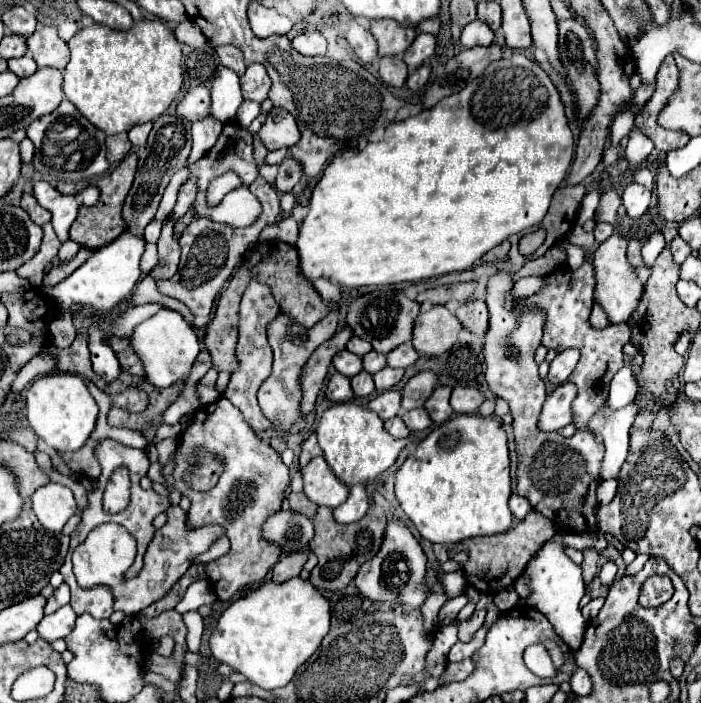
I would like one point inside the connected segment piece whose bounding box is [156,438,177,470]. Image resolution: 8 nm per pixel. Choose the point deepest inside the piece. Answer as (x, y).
(165, 448)

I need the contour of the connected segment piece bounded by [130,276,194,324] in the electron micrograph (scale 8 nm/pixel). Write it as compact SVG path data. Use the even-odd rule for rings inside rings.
M146 276L146 278L142 278L142 280L136 284L136 290L134 290L134 294L130 296L130 302L132 302L134 306L136 306L136 304L144 304L144 302L158 302L158 304L162 304L164 308L172 308L172 310L180 312L180 314L186 318L188 324L194 322L192 312L186 310L186 306L184 306L180 300L168 298L168 296L164 296L164 294L158 292L156 280L154 280L152 276Z

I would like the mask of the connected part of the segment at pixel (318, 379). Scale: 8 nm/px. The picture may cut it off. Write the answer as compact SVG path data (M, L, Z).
M344 328L344 330L336 332L334 338L326 340L318 350L314 350L310 360L304 364L302 374L300 374L300 388L302 388L300 416L302 418L306 418L314 410L314 402L316 402L318 392L320 392L320 388L324 384L324 378L328 374L328 366L332 364L334 354L340 352L346 346L350 336L352 336L350 328Z

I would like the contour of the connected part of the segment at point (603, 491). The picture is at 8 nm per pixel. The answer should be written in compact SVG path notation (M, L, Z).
M604 480L598 484L598 492L596 492L596 498L600 504L608 504L614 494L616 494L616 486L618 486L618 480Z

